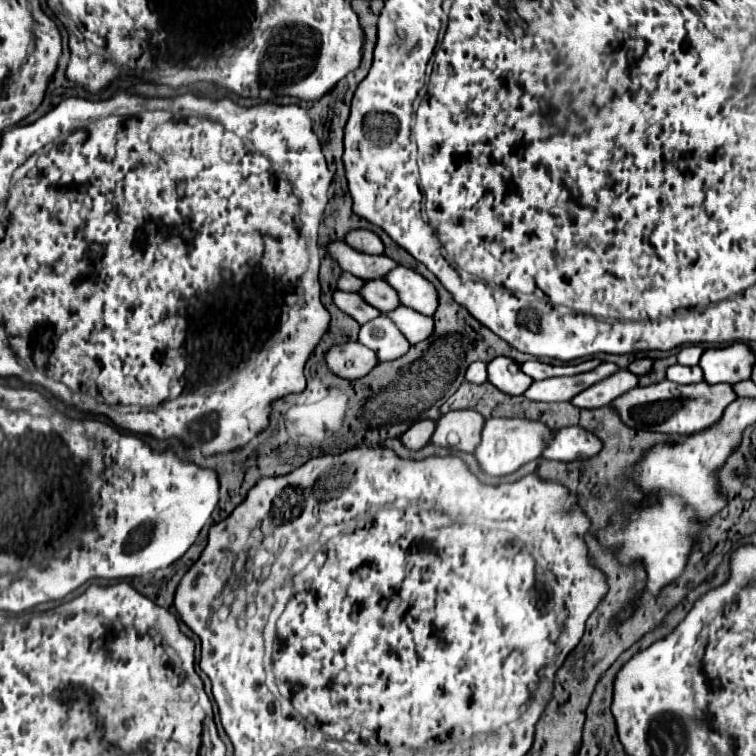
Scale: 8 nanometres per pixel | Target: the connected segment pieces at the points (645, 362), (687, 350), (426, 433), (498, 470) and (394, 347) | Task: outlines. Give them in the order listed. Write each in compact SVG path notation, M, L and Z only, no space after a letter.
M644 357L644 359L636 359L636 361L632 361L630 363L630 367L628 367L628 371L632 371L634 375L646 375L646 373L650 373L650 369L652 369L652 359L648 359L648 357Z
M688 345L688 347L682 347L680 353L678 353L678 363L680 363L680 365L694 367L694 365L698 365L702 353L704 353L704 349L702 349L700 345Z
M422 419L422 421L414 423L414 425L402 435L402 441L404 441L406 447L410 447L410 449L416 451L416 449L424 447L424 445L430 441L434 429L436 429L436 421L434 421L434 419Z
M500 417L500 419L488 419L482 431L482 441L476 447L474 455L480 463L480 467L494 477L514 473L522 465L538 459L546 447L546 443L552 439L552 429L544 423L522 419L522 417Z
M380 315L370 323L362 325L358 341L376 351L380 361L394 361L410 349L408 339L398 331L394 321L386 315Z

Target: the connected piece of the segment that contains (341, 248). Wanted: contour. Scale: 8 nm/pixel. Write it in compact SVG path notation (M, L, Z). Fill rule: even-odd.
M336 241L336 243L330 243L328 245L328 251L330 255L336 259L336 263L352 273L354 277L360 277L360 279L384 279L390 269L398 267L398 263L386 255L364 255L364 253L358 253L354 251L352 247L348 247L344 241Z

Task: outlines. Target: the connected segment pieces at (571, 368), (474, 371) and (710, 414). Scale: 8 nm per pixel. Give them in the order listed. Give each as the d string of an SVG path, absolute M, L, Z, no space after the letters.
M588 359L578 365L548 365L542 361L526 361L522 363L522 371L530 375L532 379L548 379L548 377L558 377L558 375L578 375L584 371L590 371L598 365L598 359Z
M484 361L472 363L466 371L466 381L470 381L470 383L484 383L486 377L488 375L486 375L486 363Z
M666 379L650 387L634 387L626 395L620 395L610 405L618 411L618 415L628 427L666 435L692 435L704 431L706 427L712 427L734 399L736 393L728 383L710 385L706 381L700 381L694 385L676 385Z

